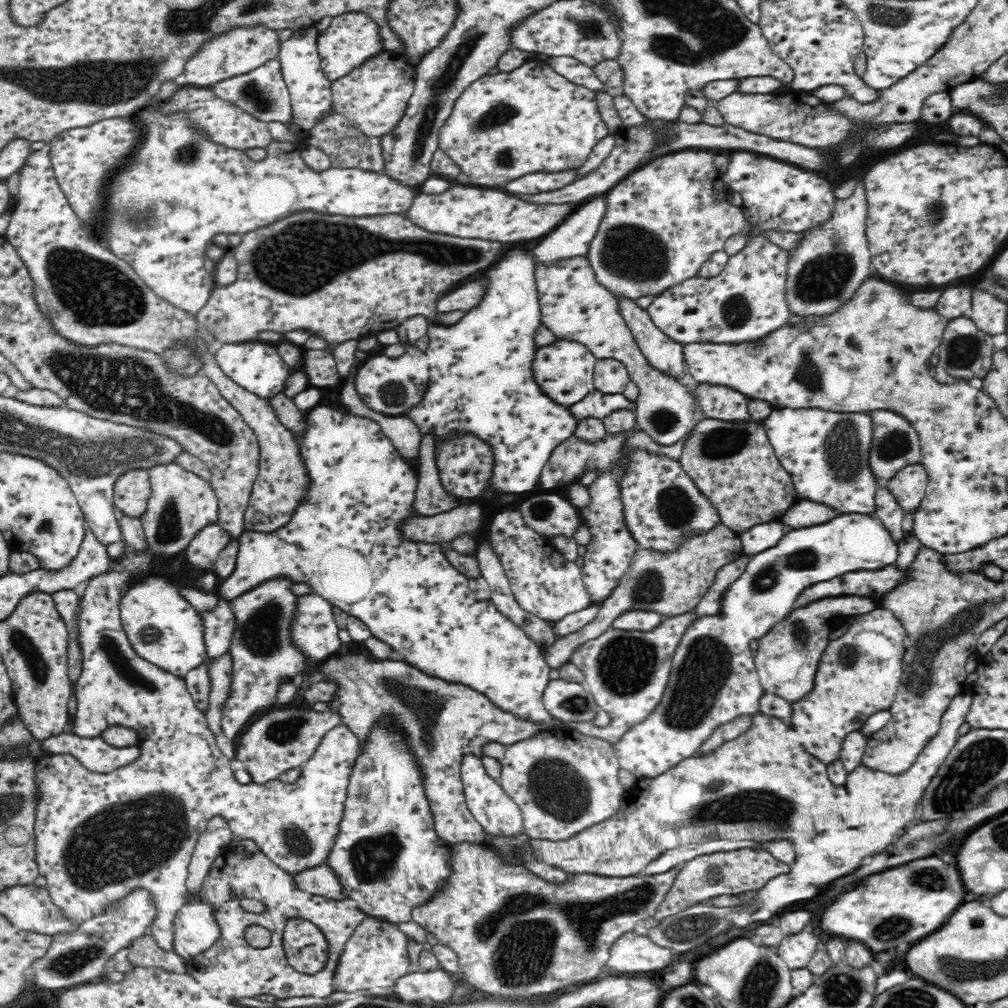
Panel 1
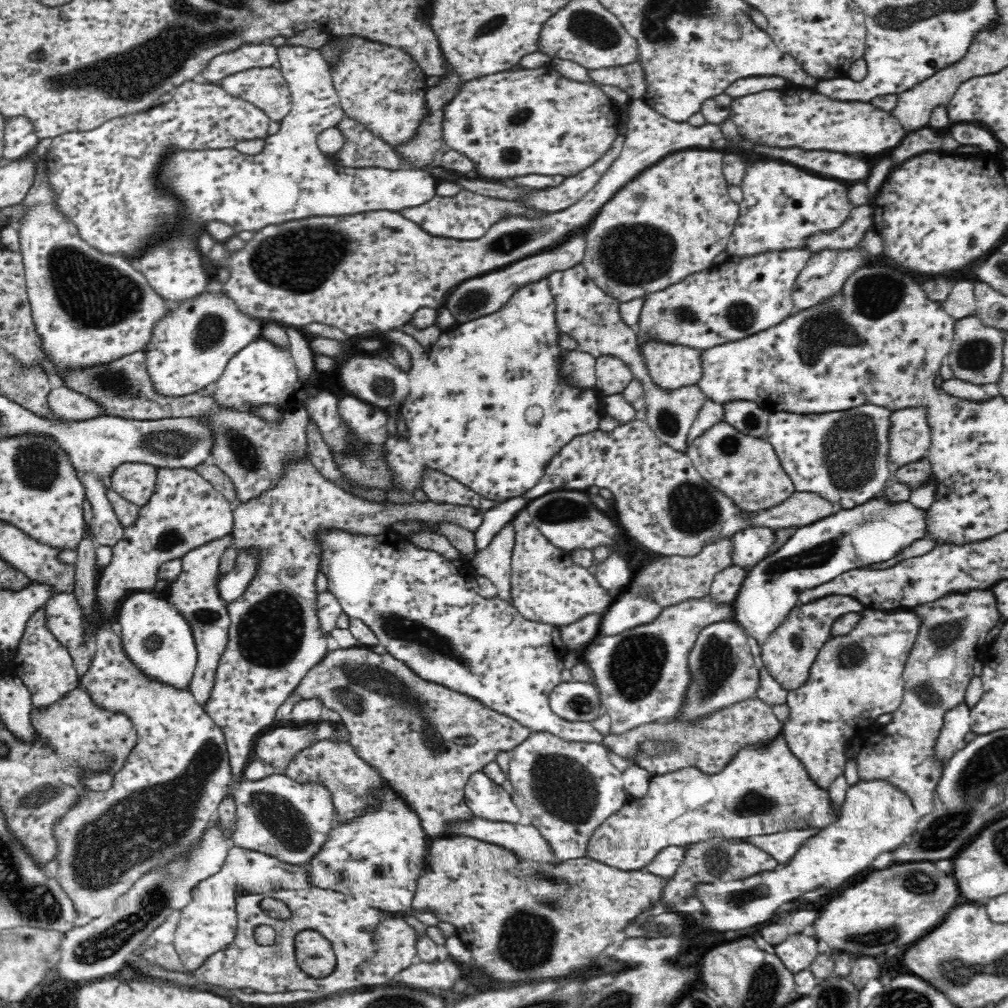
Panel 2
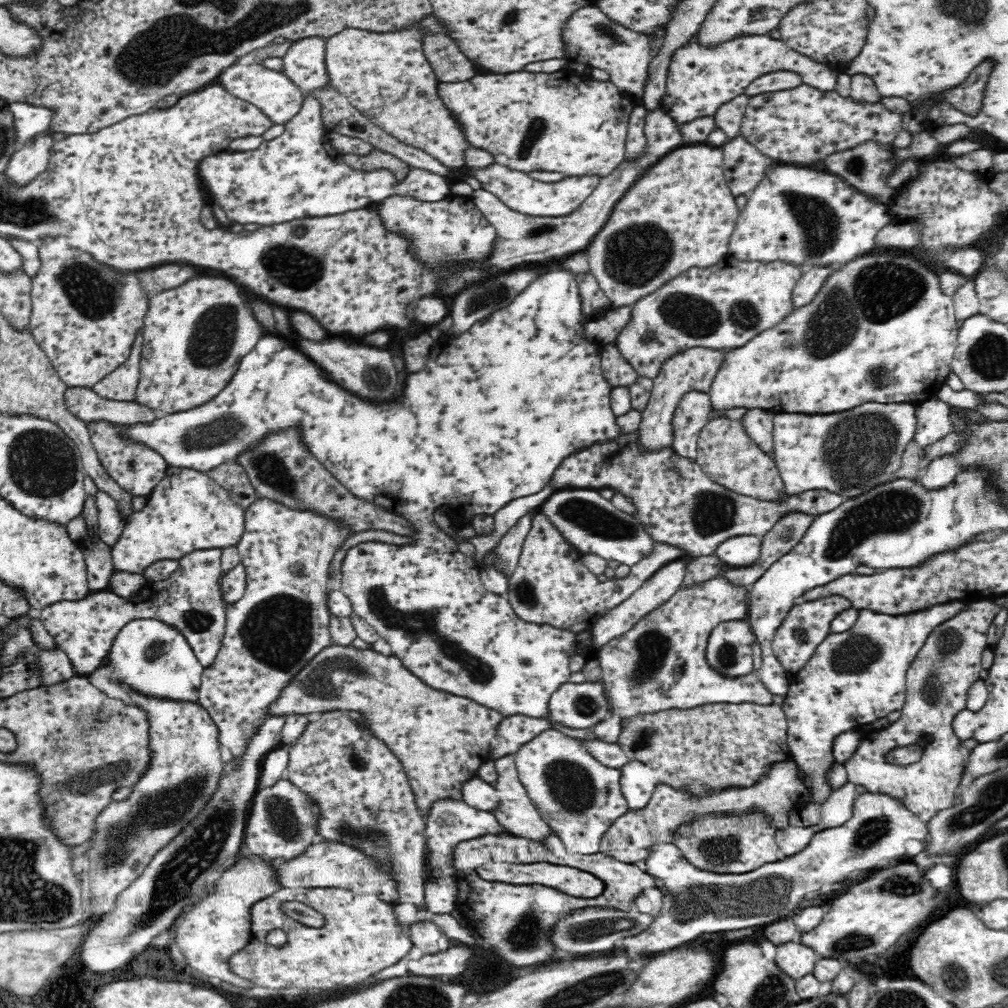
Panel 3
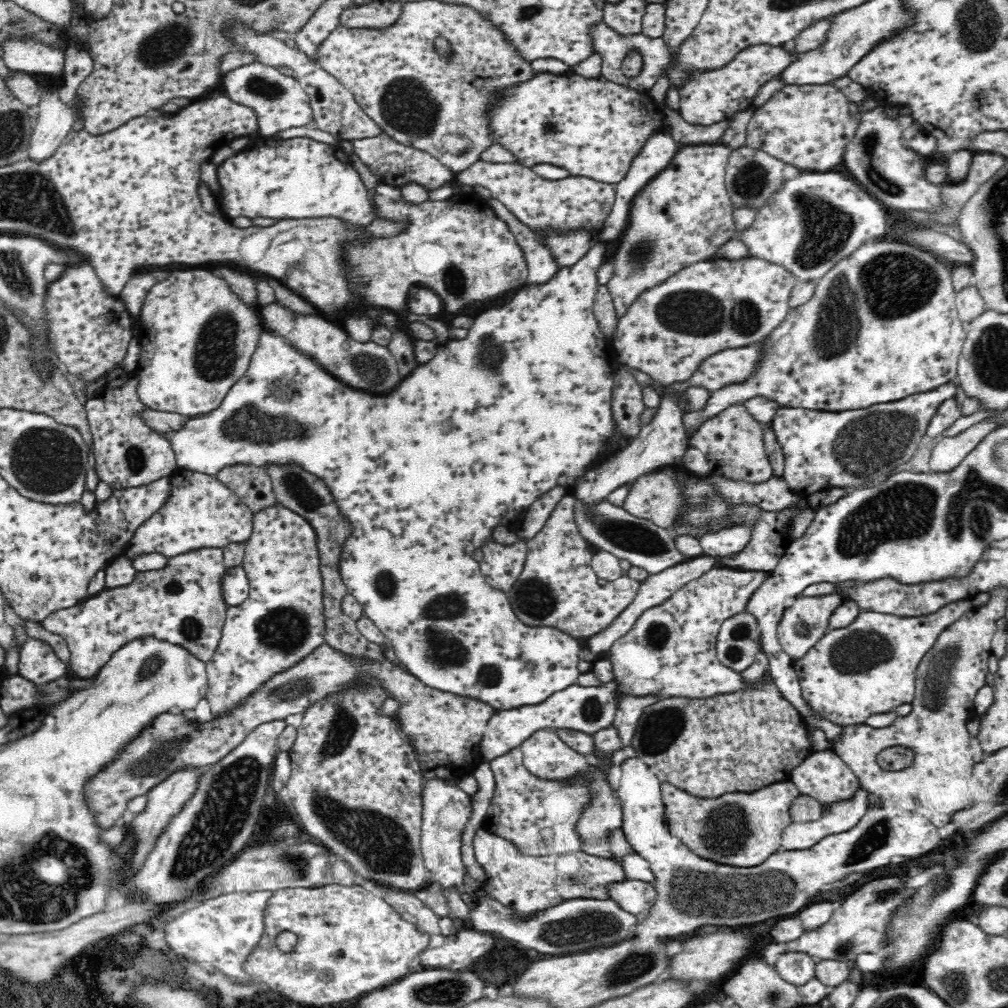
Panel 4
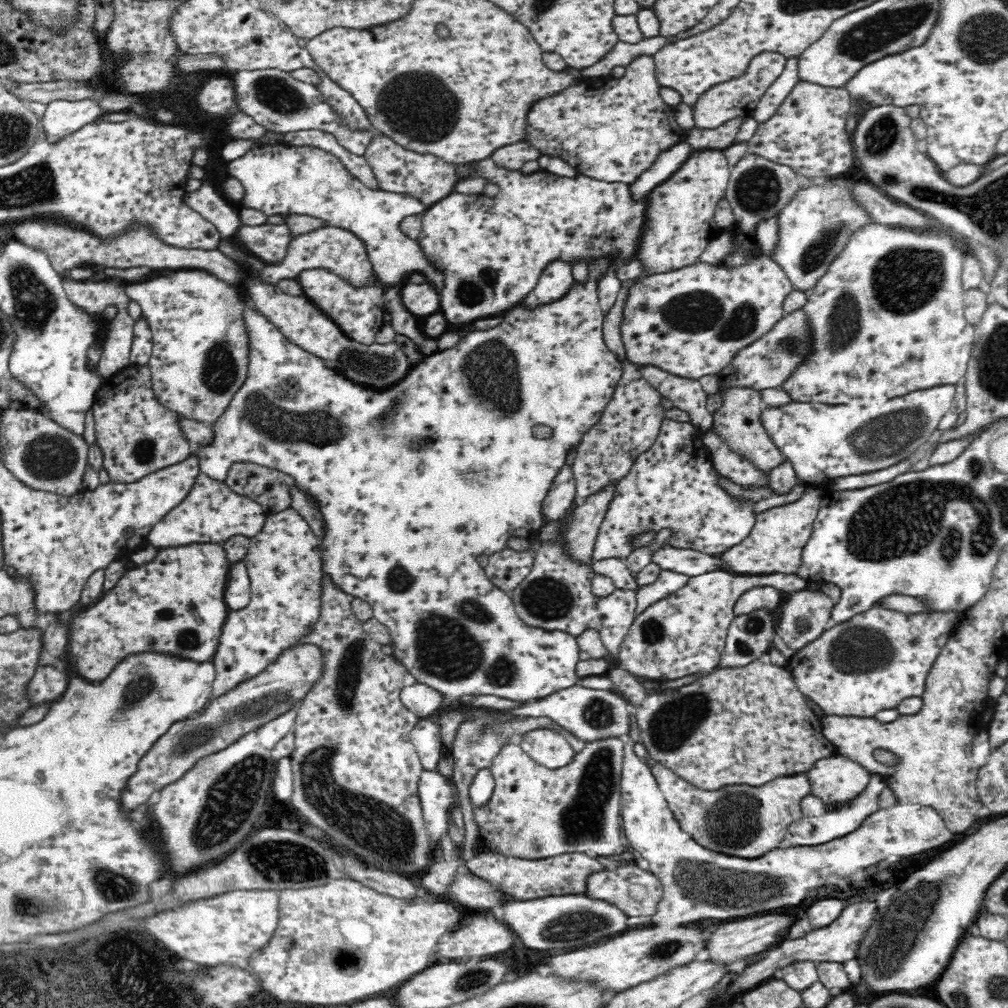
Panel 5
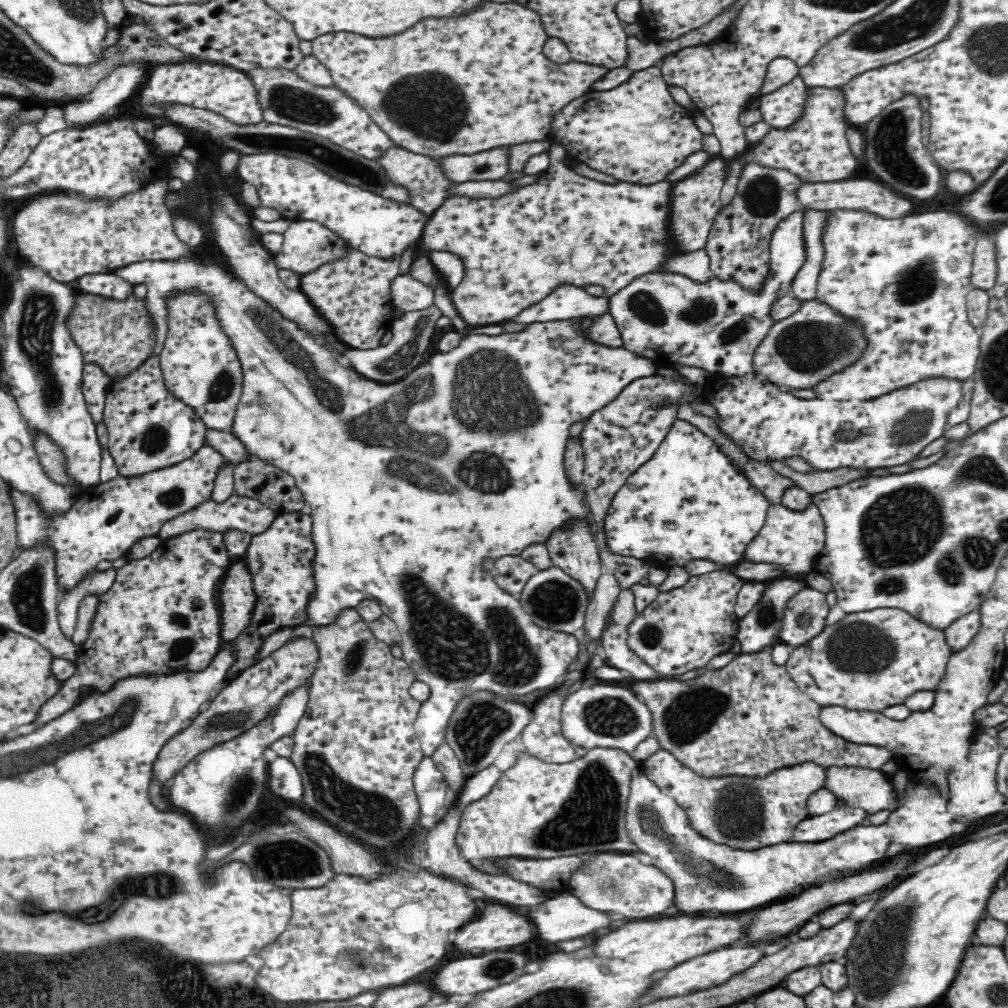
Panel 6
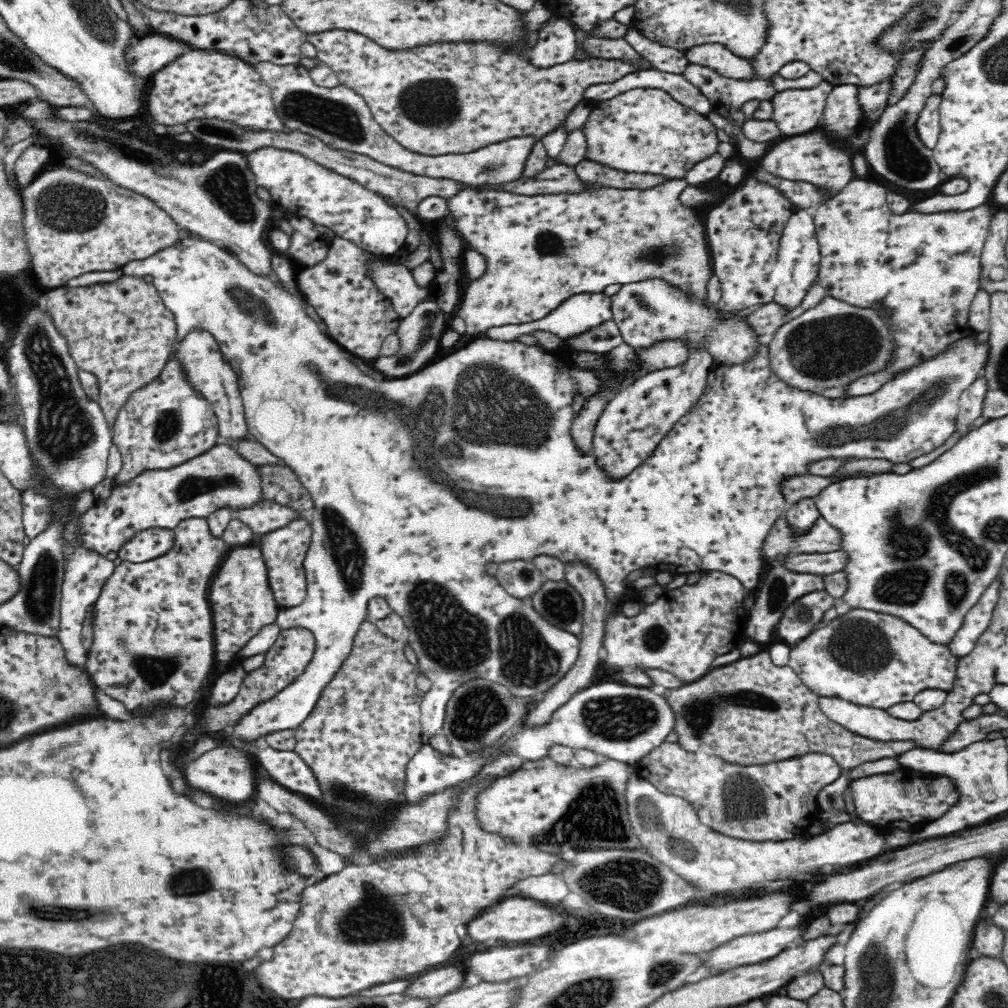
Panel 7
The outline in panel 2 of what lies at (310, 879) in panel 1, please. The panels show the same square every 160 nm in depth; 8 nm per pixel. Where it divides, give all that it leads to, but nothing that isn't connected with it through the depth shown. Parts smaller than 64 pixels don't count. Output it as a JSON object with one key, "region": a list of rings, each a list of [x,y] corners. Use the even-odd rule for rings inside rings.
{"region":[[[231,843],[222,870],[199,880],[190,889],[190,900],[180,909],[173,945],[186,965],[186,970],[196,970],[209,954],[222,949],[234,938],[236,893],[267,893],[276,889],[302,890],[312,887],[309,864],[286,864],[257,850],[248,850]]]}

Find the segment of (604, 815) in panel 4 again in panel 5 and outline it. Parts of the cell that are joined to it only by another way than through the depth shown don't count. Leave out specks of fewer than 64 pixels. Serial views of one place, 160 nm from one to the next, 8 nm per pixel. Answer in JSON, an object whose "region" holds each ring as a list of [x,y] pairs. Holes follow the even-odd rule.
{"region":[[[549,728],[530,730],[516,741],[536,764],[550,770],[568,766],[577,754],[559,732]]]}

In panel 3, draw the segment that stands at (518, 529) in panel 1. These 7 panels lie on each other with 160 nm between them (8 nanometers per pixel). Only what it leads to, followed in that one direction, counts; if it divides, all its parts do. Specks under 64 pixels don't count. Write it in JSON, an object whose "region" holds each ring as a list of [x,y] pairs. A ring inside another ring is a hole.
{"region":[[[534,513],[517,568],[507,580],[507,596],[514,612],[523,621],[550,625],[571,633],[590,629],[601,616],[630,598],[657,570],[684,556],[674,546],[654,544],[652,550],[631,567],[626,578],[607,582],[599,582],[597,575],[582,565],[580,558],[582,555],[566,543],[547,516]]]}

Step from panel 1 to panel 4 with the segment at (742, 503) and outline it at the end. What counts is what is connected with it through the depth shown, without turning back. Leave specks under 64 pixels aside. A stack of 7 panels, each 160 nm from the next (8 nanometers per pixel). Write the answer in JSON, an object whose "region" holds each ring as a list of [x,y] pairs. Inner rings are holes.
{"region":[[[743,404],[730,406],[729,409],[702,422],[689,444],[694,445],[704,454],[706,462],[710,465],[709,476],[746,482],[748,485],[762,484],[775,476],[767,451],[764,450],[760,424],[747,414]]]}

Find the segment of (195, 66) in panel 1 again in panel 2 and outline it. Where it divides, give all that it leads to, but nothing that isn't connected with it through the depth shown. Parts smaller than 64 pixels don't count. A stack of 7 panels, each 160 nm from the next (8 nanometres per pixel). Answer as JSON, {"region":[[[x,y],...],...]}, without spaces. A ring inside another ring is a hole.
{"region":[[[271,39],[264,42],[246,42],[236,50],[222,52],[210,58],[197,77],[200,82],[219,84],[224,78],[233,76],[246,70],[259,67],[278,65],[277,47]]]}

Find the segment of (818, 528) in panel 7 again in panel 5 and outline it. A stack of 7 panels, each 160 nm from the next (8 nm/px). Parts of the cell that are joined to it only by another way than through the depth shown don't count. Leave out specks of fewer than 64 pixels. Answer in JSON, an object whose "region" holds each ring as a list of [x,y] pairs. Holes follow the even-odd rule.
{"region":[[[806,485],[804,493],[796,501],[757,513],[750,536],[717,556],[720,565],[729,568],[732,573],[743,575],[793,574],[799,564],[799,554],[810,540],[814,519],[822,504],[822,495],[823,490]]]}

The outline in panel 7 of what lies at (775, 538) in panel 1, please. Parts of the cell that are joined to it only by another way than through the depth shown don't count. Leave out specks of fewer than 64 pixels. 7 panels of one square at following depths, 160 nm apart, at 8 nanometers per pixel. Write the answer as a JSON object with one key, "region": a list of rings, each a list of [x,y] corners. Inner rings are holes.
{"region":[[[182,235],[176,246],[160,250],[160,252],[145,258],[130,263],[126,263],[122,268],[122,272],[126,276],[134,278],[152,278],[151,285],[158,291],[159,297],[162,299],[163,305],[174,315],[175,331],[177,338],[185,337],[185,334],[194,327],[209,330],[210,333],[217,338],[220,343],[222,353],[225,358],[233,365],[237,371],[238,382],[241,385],[241,397],[243,400],[243,411],[245,414],[245,423],[247,426],[247,434],[259,445],[264,446],[272,456],[279,458],[284,465],[289,466],[298,477],[307,492],[311,494],[313,507],[316,512],[313,514],[314,522],[310,522],[312,527],[312,543],[310,544],[309,552],[307,553],[303,566],[306,571],[307,578],[307,594],[306,599],[300,606],[294,608],[281,609],[280,614],[275,618],[275,623],[281,630],[288,629],[306,629],[315,636],[316,655],[310,662],[310,665],[296,680],[286,686],[270,698],[269,701],[262,702],[261,705],[252,709],[248,716],[230,729],[225,731],[220,744],[212,750],[200,755],[193,761],[190,761],[185,768],[184,782],[188,788],[196,788],[196,792],[208,794],[214,800],[228,804],[228,806],[240,806],[246,800],[250,800],[256,792],[256,780],[259,774],[256,772],[258,763],[252,756],[248,756],[242,746],[250,745],[250,742],[256,742],[262,736],[268,737],[269,734],[277,733],[278,730],[295,730],[308,718],[310,711],[314,708],[317,698],[320,696],[322,689],[326,683],[332,678],[332,675],[342,666],[342,662],[346,660],[349,653],[353,636],[358,628],[358,625],[367,620],[366,611],[367,604],[372,598],[382,598],[386,601],[392,611],[394,611],[406,625],[409,635],[407,636],[406,644],[414,650],[418,662],[419,672],[423,674],[430,682],[432,682],[430,690],[423,693],[422,702],[420,705],[420,722],[421,722],[421,739],[423,746],[429,744],[430,738],[439,734],[444,726],[447,704],[450,698],[454,696],[454,692],[464,683],[470,680],[487,680],[496,684],[505,686],[515,697],[530,696],[538,698],[552,688],[565,674],[570,670],[578,658],[579,640],[577,635],[574,635],[565,630],[560,630],[546,622],[534,609],[528,600],[515,598],[513,595],[507,594],[502,586],[497,582],[495,577],[486,574],[484,566],[490,563],[502,563],[514,560],[531,561],[538,554],[546,556],[554,556],[563,563],[565,562],[586,562],[594,567],[598,577],[602,579],[605,585],[606,596],[610,599],[618,599],[620,597],[623,602],[640,600],[641,594],[634,591],[632,584],[627,582],[628,575],[636,569],[644,566],[649,567],[657,572],[672,572],[680,573],[686,571],[711,571],[718,570],[731,574],[738,578],[739,582],[745,587],[746,596],[754,594],[760,586],[760,582],[764,577],[764,566],[766,561],[762,557],[762,542],[768,536],[768,532],[772,530],[772,524],[777,521],[777,518],[784,515],[788,504],[783,501],[783,496],[779,491],[779,482],[787,476],[806,473],[805,464],[809,462],[821,461],[824,459],[834,459],[838,461],[846,461],[852,459],[872,459],[872,460],[888,460],[894,464],[902,464],[902,462],[910,462],[918,456],[930,454],[936,448],[942,446],[944,442],[956,432],[955,418],[959,409],[960,395],[976,380],[982,376],[983,364],[985,363],[988,347],[984,344],[975,344],[975,341],[964,340],[958,342],[951,350],[934,358],[933,361],[922,362],[906,373],[898,374],[893,381],[886,382],[878,392],[869,394],[865,397],[846,397],[846,398],[826,398],[817,391],[798,390],[792,386],[788,386],[782,382],[774,373],[771,372],[769,361],[767,360],[767,347],[762,346],[758,356],[753,361],[747,362],[746,365],[732,366],[728,369],[712,368],[709,378],[707,379],[707,388],[704,394],[700,396],[700,400],[696,406],[683,416],[676,426],[662,438],[658,448],[652,452],[652,456],[648,460],[644,460],[642,466],[638,466],[626,476],[620,478],[616,482],[607,480],[603,472],[595,465],[594,457],[582,457],[575,449],[573,440],[570,438],[571,424],[574,420],[574,412],[572,404],[576,400],[576,396],[580,396],[582,400],[589,401],[602,393],[605,389],[605,382],[601,374],[610,374],[614,380],[614,389],[616,392],[621,388],[631,385],[636,379],[644,374],[644,365],[636,353],[636,349],[632,346],[623,343],[607,353],[599,353],[598,357],[602,360],[602,370],[594,369],[594,366],[580,366],[574,361],[572,354],[568,348],[560,348],[558,351],[549,350],[538,346],[538,344],[530,344],[527,346],[518,340],[522,335],[532,334],[535,331],[547,331],[564,339],[570,335],[575,335],[585,330],[591,329],[602,322],[613,320],[611,297],[602,293],[578,293],[570,295],[565,301],[559,303],[552,310],[549,310],[542,318],[532,320],[532,322],[524,322],[523,324],[510,324],[506,326],[498,326],[493,329],[488,329],[482,335],[474,335],[474,340],[468,340],[468,344],[464,344],[464,348],[456,350],[454,354],[434,362],[434,364],[426,364],[426,368],[421,368],[418,372],[412,373],[412,376],[402,377],[402,380],[386,380],[386,398],[388,400],[378,400],[374,396],[374,380],[370,376],[364,376],[356,364],[352,364],[352,359],[348,351],[342,346],[336,344],[325,332],[322,324],[316,323],[300,305],[298,294],[292,294],[284,289],[274,279],[270,277],[255,277],[242,263],[226,249],[223,249],[218,244],[205,239],[199,238],[196,235]],[[422,450],[420,456],[420,466],[414,458],[414,452]]]}

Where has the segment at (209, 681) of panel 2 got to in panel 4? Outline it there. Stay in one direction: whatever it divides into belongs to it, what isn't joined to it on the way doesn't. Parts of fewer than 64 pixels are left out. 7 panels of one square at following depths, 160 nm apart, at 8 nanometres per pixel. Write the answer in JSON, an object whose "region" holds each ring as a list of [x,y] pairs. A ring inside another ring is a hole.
{"region":[[[206,548],[191,551],[187,554],[168,559],[162,569],[138,571],[134,582],[126,587],[106,589],[99,594],[89,596],[81,603],[55,610],[46,615],[42,626],[61,636],[70,649],[70,670],[80,678],[95,677],[101,668],[108,663],[110,656],[119,646],[130,639],[154,635],[156,638],[178,643],[205,664],[212,660],[221,640],[222,629],[226,620],[229,605],[223,598],[222,579],[228,569],[224,567],[223,550]]]}

